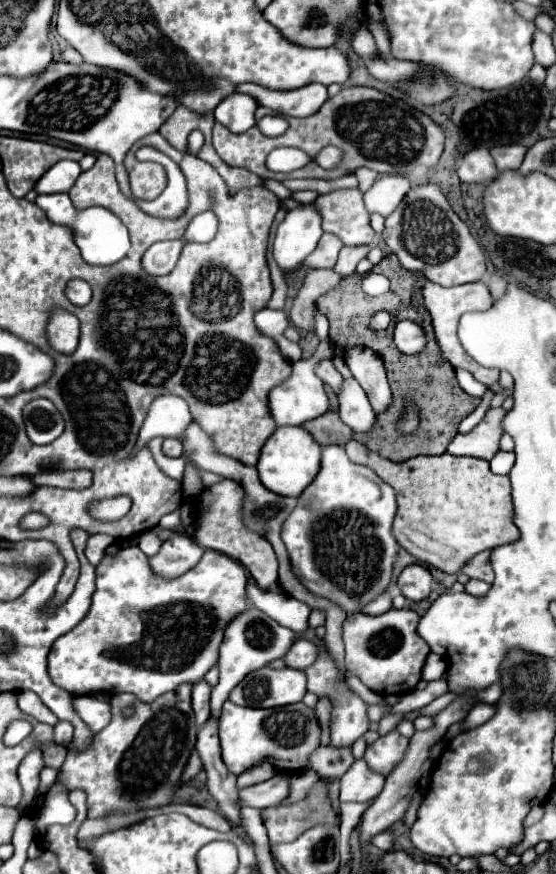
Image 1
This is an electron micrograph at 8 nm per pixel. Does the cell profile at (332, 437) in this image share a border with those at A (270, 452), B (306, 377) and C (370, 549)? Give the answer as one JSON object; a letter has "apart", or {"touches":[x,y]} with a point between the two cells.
{"A":{"touches":[311,435]},"B":{"touches":[314,418]},"C":{"touches":[333,444]}}

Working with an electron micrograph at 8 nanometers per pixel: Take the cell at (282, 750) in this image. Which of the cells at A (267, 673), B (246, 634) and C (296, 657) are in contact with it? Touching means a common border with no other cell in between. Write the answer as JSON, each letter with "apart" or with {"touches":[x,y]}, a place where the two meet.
{"A":{"touches":[262,707]},"B":{"touches":[221,709]},"C":"apart"}

